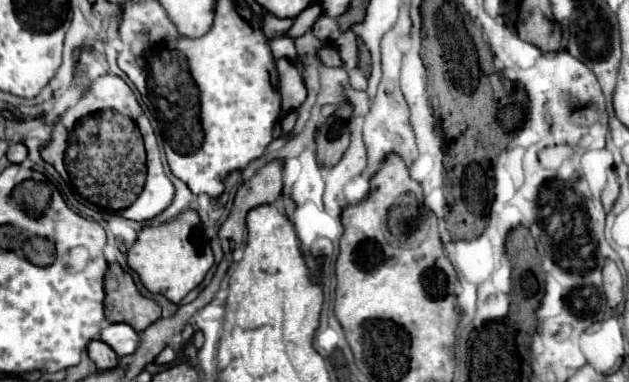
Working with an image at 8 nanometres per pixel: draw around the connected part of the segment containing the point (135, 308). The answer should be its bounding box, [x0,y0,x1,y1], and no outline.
[105,264,161,332]

